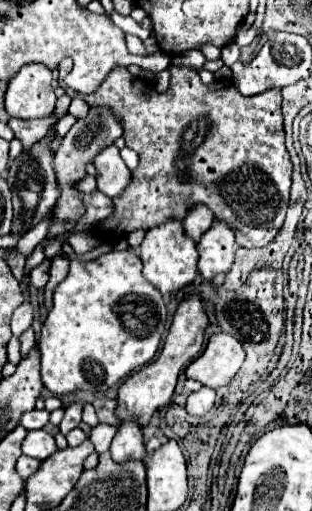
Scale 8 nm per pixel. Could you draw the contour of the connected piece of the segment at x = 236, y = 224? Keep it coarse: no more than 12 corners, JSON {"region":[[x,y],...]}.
{"region":[[169,65],[91,95],[139,153],[105,239],[205,203],[239,247],[285,221],[281,91]]}

